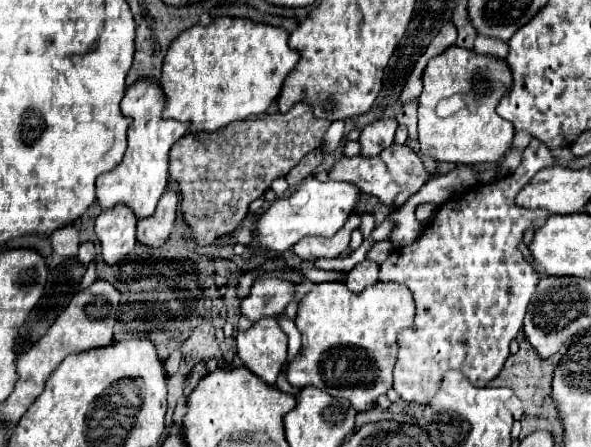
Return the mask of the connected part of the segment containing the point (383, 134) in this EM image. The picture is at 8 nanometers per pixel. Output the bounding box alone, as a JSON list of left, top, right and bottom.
[359,119,397,157]

